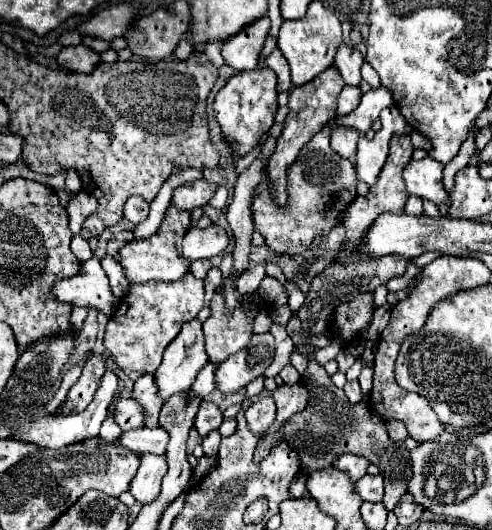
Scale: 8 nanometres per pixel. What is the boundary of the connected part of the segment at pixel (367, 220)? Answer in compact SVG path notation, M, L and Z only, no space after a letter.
M394 136L392 144L390 144L390 156L378 176L378 182L370 188L370 192L366 196L358 196L350 208L348 214L344 218L344 228L346 228L346 238L344 238L344 248L338 252L338 262L340 264L356 264L362 260L372 260L372 256L364 256L364 252L360 252L360 244L364 242L364 236L368 234L368 228L374 224L374 220L378 216L382 216L384 212L392 212L392 214L404 214L404 206L408 200L408 190L404 188L404 180L402 180L402 170L406 168L406 164L410 162L412 156L412 144L410 144L410 136Z

